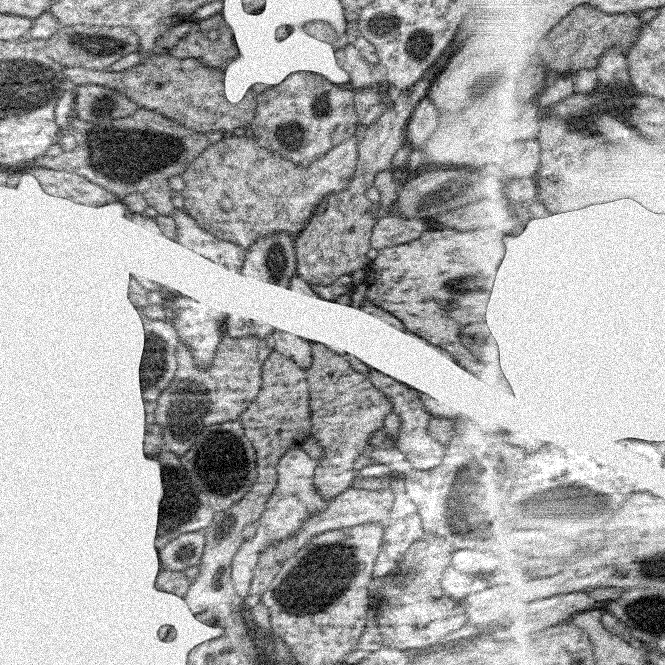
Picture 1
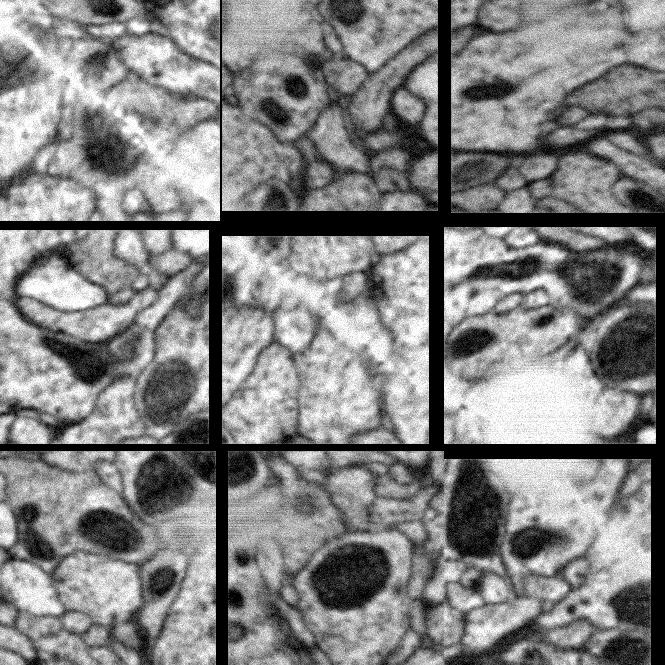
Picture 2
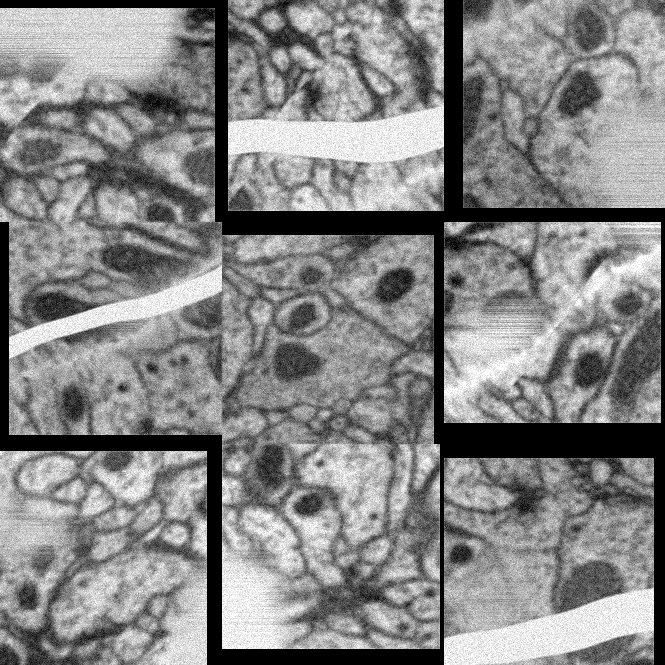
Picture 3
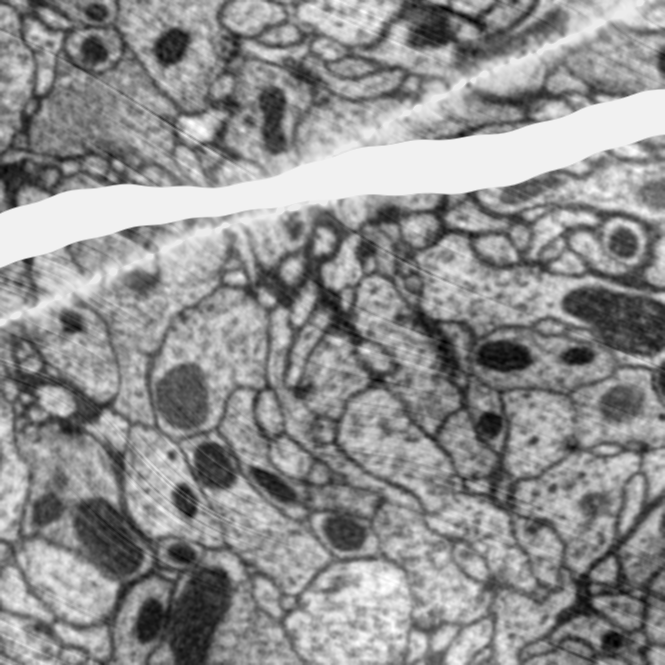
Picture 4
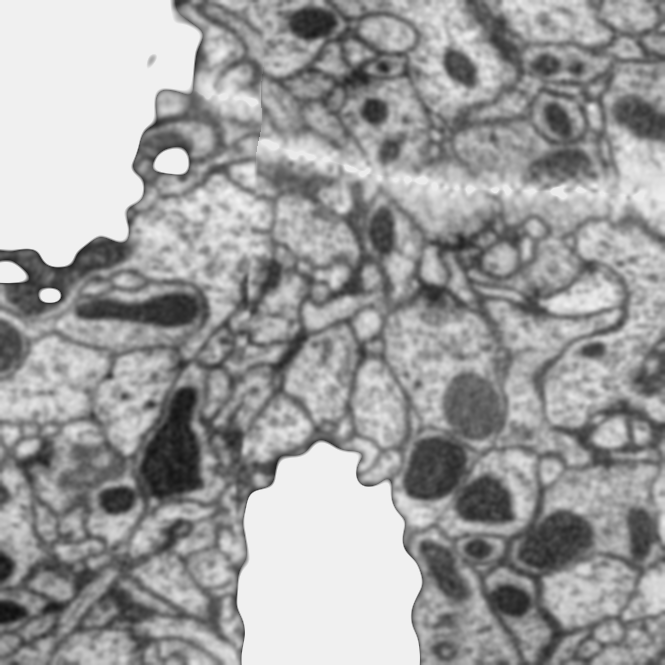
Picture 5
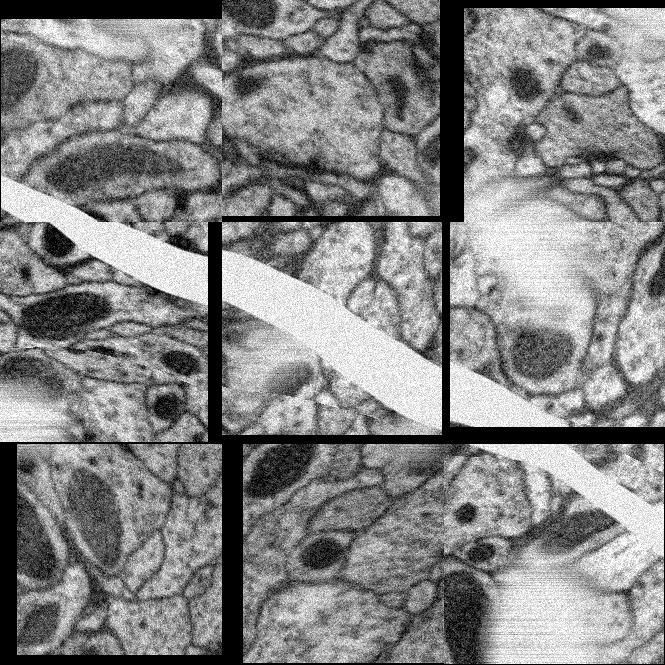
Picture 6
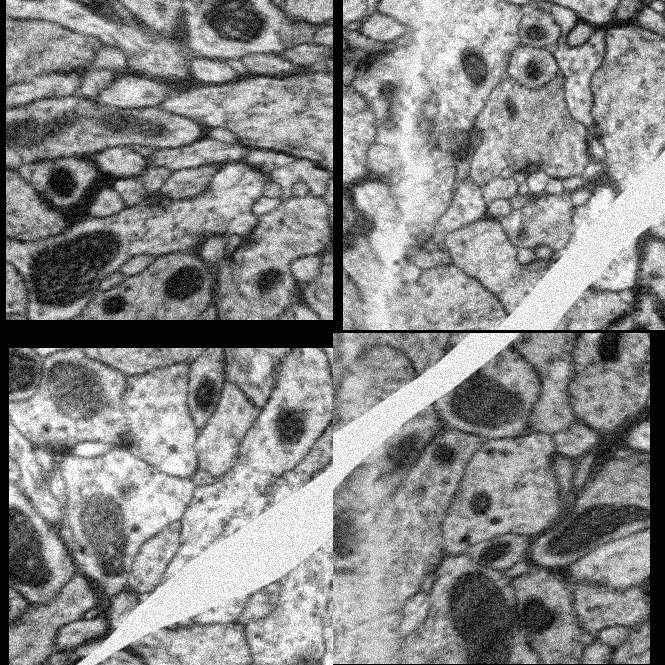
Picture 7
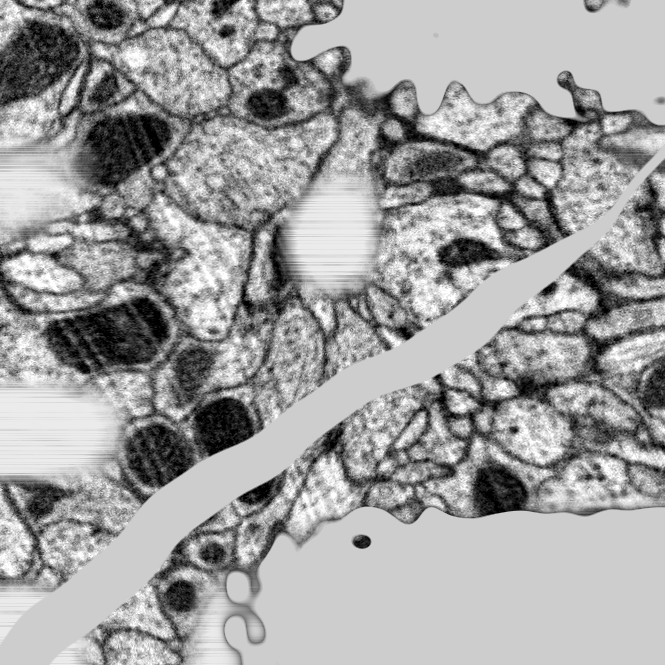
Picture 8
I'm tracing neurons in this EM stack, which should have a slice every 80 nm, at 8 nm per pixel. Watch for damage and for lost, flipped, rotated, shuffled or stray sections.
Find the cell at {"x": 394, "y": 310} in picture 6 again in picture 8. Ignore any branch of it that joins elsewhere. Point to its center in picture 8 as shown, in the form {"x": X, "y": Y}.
{"x": 379, "y": 404}

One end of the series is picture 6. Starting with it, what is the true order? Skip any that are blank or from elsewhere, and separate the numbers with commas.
6, 7, 4, 3, 5, 2, 1, 8

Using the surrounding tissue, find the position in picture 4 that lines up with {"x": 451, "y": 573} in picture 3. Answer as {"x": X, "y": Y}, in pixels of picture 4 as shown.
{"x": 67, "y": 335}

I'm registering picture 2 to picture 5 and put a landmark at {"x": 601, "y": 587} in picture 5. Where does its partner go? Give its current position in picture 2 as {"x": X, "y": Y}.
{"x": 77, "y": 582}

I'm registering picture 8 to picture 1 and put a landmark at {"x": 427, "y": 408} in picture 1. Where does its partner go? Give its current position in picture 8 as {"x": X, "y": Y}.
{"x": 445, "y": 401}

